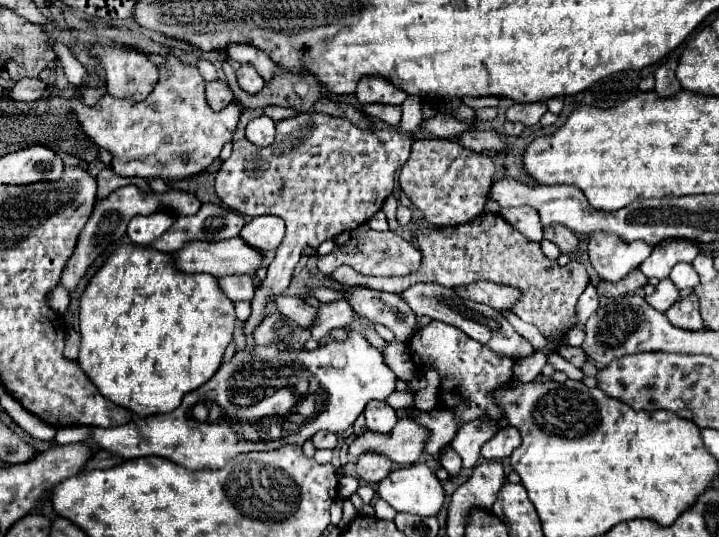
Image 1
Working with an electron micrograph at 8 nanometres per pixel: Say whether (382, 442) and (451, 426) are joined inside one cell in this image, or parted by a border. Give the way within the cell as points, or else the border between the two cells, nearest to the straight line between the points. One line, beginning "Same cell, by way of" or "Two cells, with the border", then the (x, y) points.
Two cells, with the border (409, 416), (413, 421), (419, 423), (420, 426), (423, 426), (424, 430), (426, 430), (427, 432), (426, 442), (424, 442), (424, 452)

